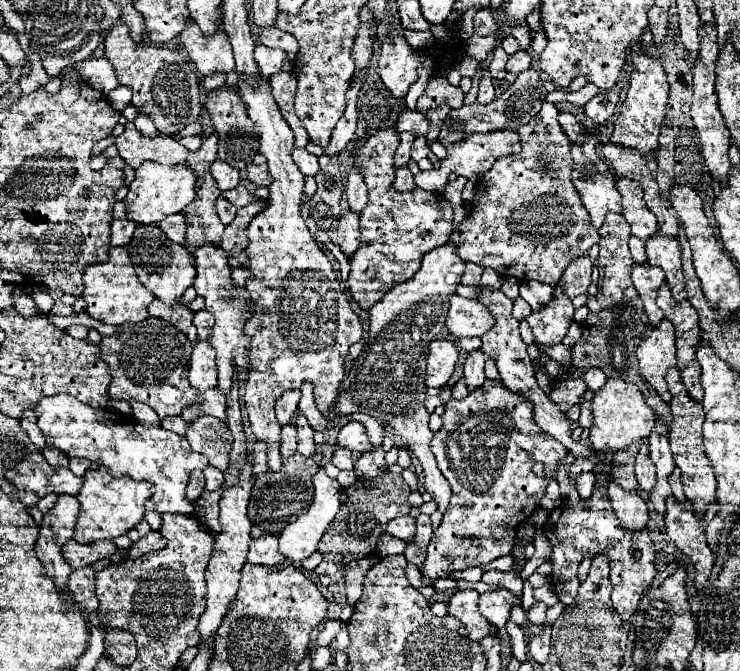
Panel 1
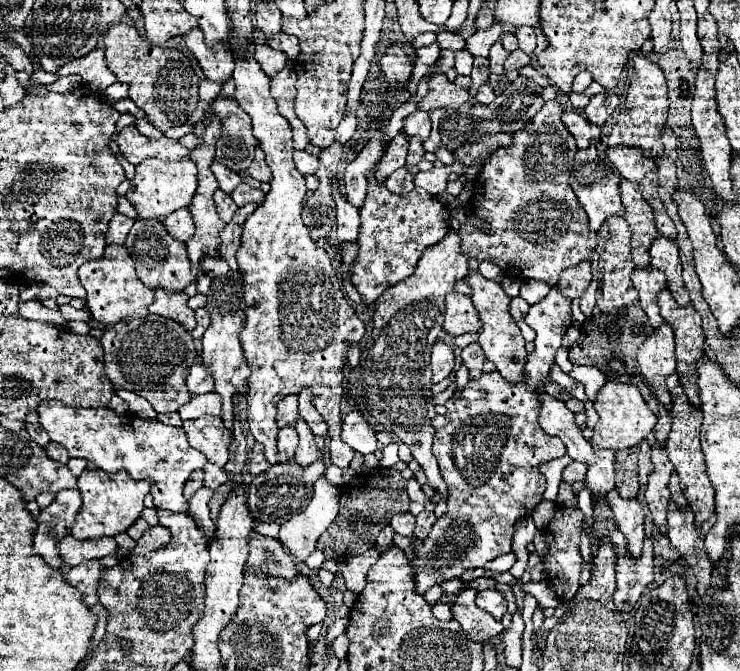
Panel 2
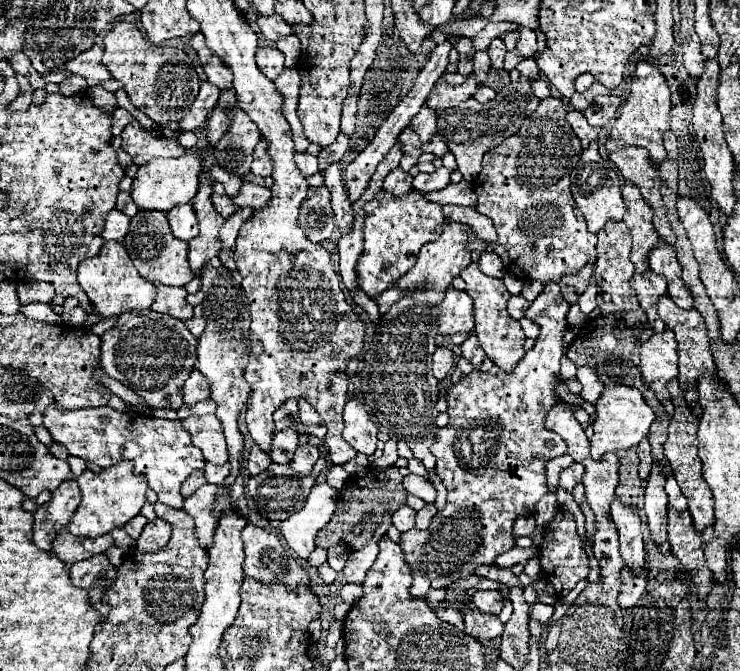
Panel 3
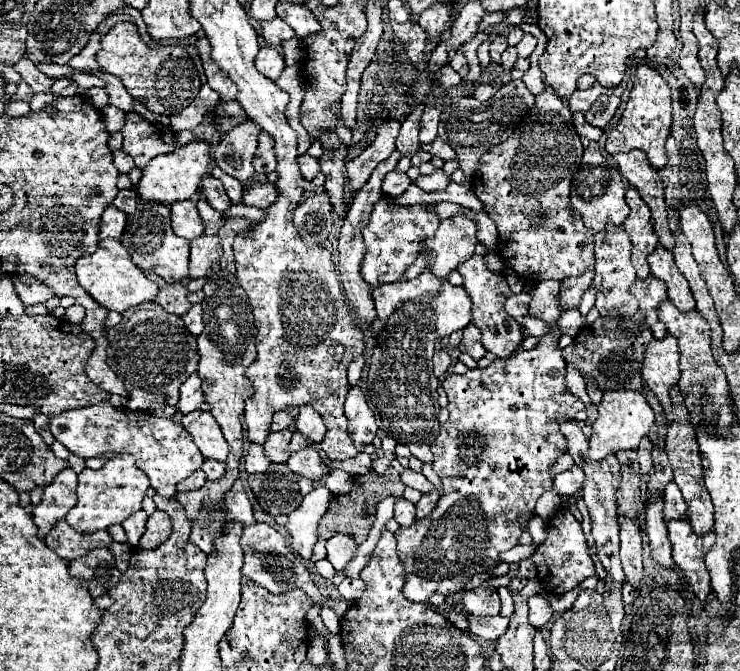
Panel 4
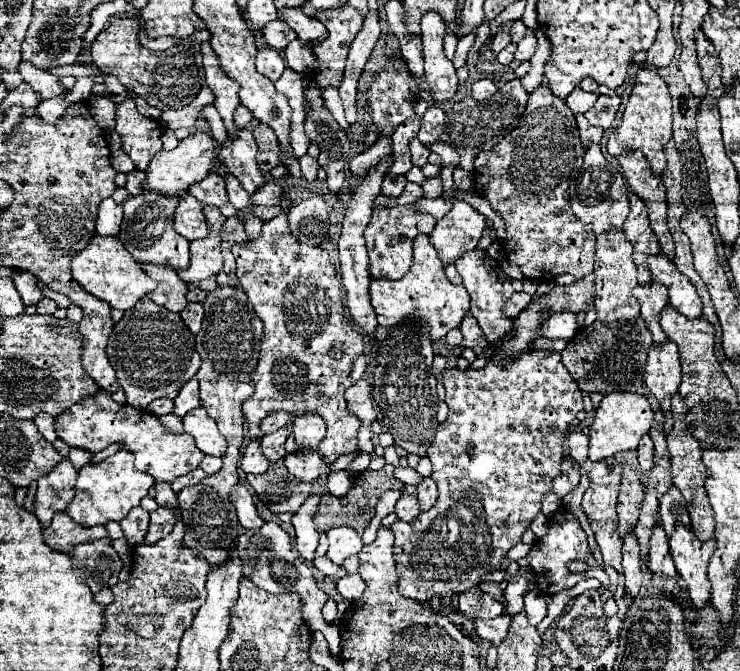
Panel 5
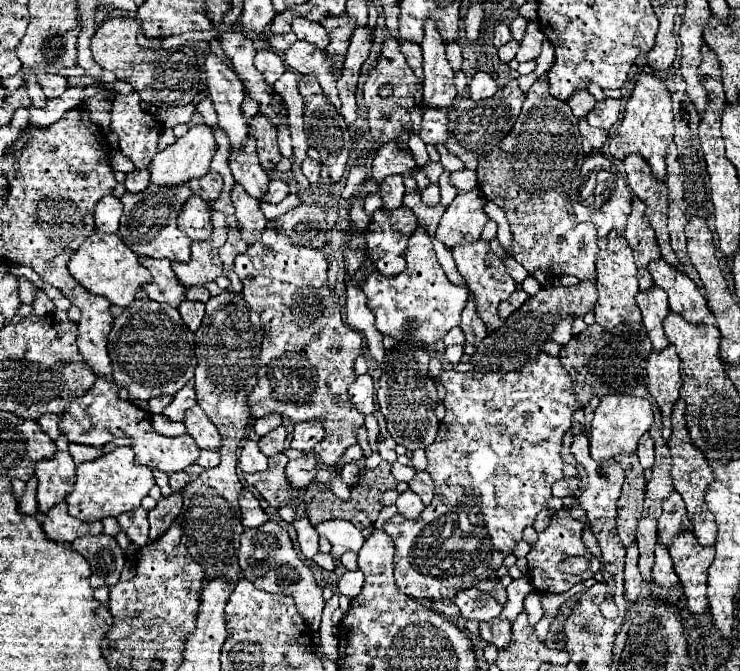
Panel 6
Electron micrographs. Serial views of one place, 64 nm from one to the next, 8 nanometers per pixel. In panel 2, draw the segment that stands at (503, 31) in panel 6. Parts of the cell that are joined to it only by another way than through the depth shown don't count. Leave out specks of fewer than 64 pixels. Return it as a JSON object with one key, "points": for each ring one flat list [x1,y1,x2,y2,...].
{"points":[[496,42,492,48,490,48,490,72,492,74,504,74,504,60,506,60,506,50,502,48,500,42]]}

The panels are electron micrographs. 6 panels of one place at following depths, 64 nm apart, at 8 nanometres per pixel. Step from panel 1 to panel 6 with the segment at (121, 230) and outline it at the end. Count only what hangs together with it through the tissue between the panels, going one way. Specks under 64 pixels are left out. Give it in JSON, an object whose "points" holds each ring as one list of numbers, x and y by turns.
{"points":[[114,196,102,198,102,202,98,202,96,212,94,212,96,230,106,232,106,234,116,234,120,216,122,216,122,202]]}

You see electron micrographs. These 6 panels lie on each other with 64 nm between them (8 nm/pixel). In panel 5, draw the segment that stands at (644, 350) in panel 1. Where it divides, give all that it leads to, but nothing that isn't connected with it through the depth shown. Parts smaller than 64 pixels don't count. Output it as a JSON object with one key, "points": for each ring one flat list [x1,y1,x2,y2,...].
{"points":[[668,340,664,346,652,344,644,368,644,384,656,396,666,416,671,415,671,398,678,392,680,378,682,374,676,344,672,340]]}

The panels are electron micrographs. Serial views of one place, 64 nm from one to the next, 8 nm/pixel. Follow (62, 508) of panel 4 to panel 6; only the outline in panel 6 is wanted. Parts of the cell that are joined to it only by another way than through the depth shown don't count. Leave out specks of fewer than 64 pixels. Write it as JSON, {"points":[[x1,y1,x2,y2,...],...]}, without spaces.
{"points":[[58,452,54,458,38,464,38,514,46,516,52,506,66,500,66,496,74,490,74,474,76,466,68,452]]}

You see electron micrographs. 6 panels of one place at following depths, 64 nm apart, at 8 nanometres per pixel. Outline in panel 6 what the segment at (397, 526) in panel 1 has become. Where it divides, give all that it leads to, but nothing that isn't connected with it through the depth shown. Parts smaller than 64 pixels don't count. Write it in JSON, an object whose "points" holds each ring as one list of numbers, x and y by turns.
{"points":[[406,490,406,492,402,492,402,494,398,496,396,508,398,508,398,512,400,512,404,518,408,518,408,520,418,518,418,514,424,510,422,500,420,500,418,494,414,494,412,490]]}

